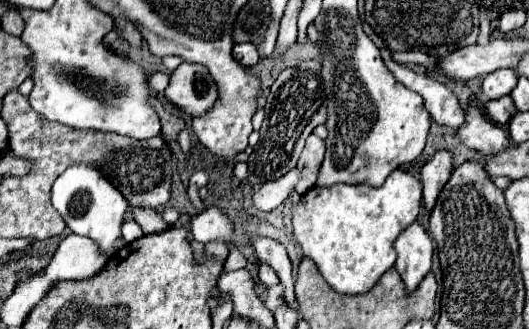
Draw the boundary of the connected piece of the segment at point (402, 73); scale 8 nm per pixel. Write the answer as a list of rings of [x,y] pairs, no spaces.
[[[380,48],[382,57],[386,67],[394,73],[394,77],[406,85],[408,89],[416,91],[422,95],[424,99],[424,107],[430,113],[430,119],[438,125],[448,125],[448,127],[460,127],[464,123],[464,109],[460,107],[460,103],[456,101],[456,95],[440,81],[426,77],[426,75],[418,75],[398,63],[394,63],[390,59],[390,51]]]

